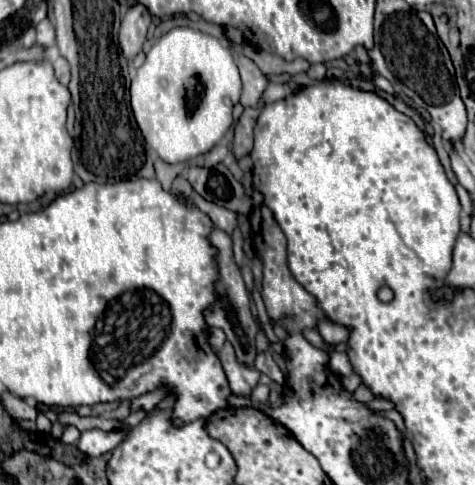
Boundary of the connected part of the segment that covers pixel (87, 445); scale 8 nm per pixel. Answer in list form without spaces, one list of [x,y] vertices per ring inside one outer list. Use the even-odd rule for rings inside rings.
[[[86,430],[80,434],[76,446],[86,456],[96,458],[96,456],[102,456],[102,454],[114,450],[122,440],[124,440],[124,430],[112,430],[112,432]]]

